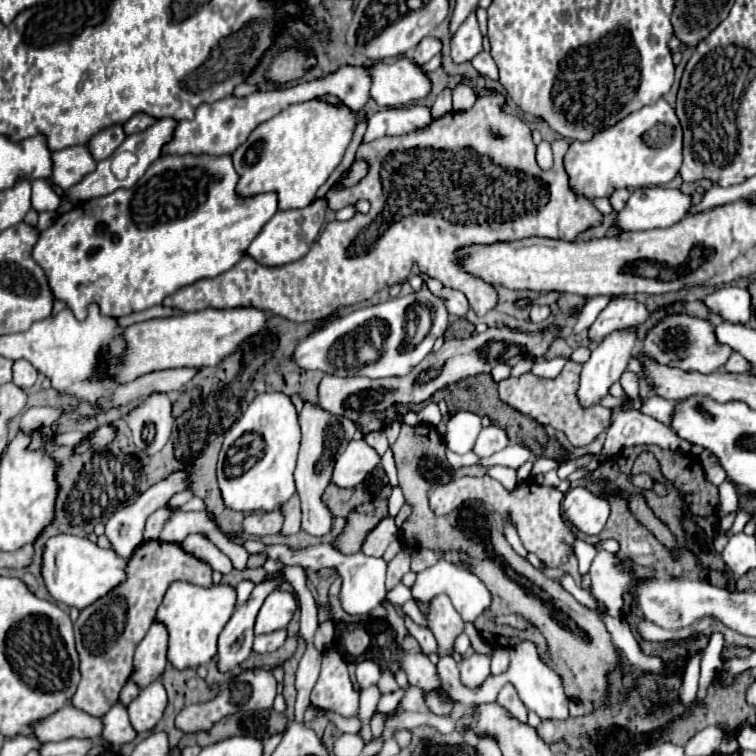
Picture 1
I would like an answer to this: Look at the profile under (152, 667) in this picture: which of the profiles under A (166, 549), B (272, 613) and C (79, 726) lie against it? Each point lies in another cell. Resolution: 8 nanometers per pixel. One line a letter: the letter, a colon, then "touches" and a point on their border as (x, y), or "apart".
A: touches (137, 646)
B: apart
C: apart

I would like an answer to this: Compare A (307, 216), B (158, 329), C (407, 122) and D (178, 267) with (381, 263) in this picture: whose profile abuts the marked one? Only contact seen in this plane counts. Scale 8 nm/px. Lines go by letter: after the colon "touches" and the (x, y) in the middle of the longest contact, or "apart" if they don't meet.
A: touches (290, 261)
B: touches (227, 308)
C: touches (398, 135)
D: touches (202, 278)

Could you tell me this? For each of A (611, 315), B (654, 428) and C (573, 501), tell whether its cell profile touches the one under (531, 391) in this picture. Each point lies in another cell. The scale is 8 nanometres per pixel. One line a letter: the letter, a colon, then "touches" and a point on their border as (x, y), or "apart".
A: apart
B: touches (610, 421)
C: apart

